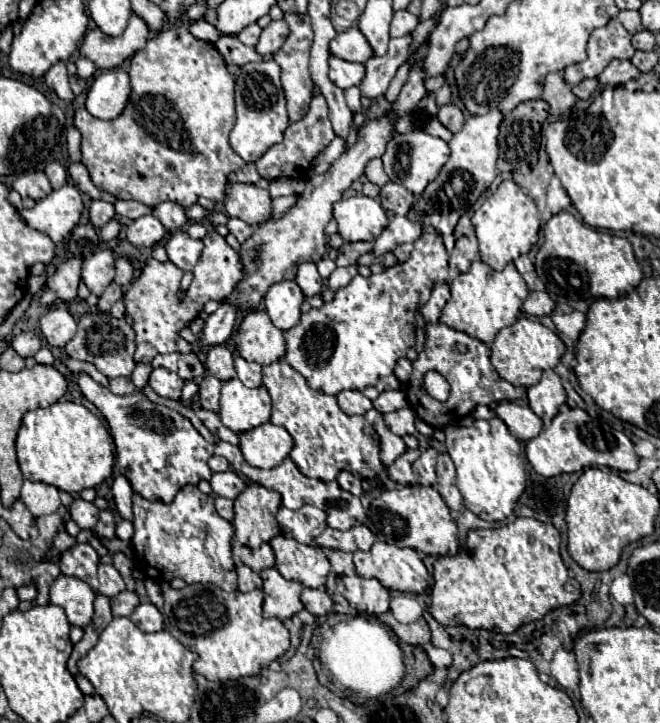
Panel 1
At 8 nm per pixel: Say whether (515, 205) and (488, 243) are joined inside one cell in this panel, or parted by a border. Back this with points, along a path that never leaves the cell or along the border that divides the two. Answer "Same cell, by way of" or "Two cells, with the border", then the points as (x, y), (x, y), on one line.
Same cell, by way of (512, 216)

